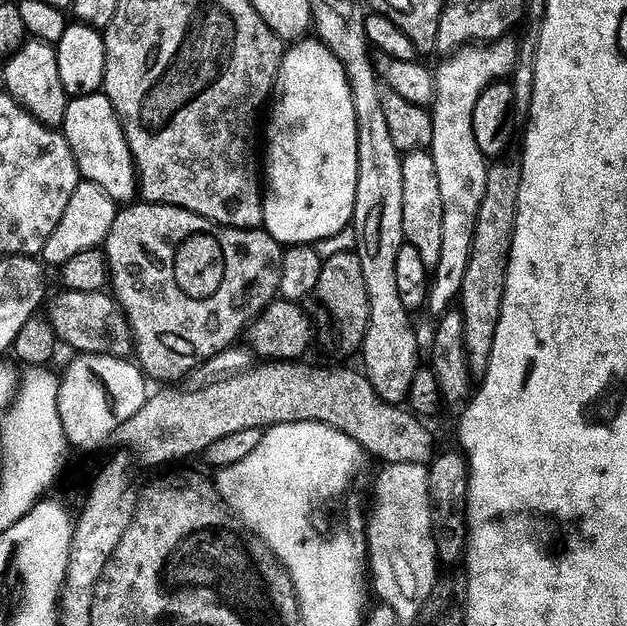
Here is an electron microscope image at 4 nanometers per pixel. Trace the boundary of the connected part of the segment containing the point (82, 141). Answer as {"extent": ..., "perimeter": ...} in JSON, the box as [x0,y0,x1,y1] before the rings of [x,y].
{"extent":[60,93,138,204],"perimeter":[[[105,93],[73,97],[60,128],[75,156],[83,181],[101,186],[117,204],[131,203],[137,197],[138,169],[120,119]]]}

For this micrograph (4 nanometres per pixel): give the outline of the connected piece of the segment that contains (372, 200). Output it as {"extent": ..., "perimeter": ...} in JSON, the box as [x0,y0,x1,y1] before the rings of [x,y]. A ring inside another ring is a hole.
{"extent":[352,138,421,406],"perimeter":[[[394,138],[376,140],[376,176],[358,174],[355,214],[352,231],[356,238],[355,253],[362,262],[366,277],[366,294],[370,298],[370,326],[362,338],[362,372],[385,403],[400,406],[407,401],[416,369],[421,367],[416,332],[408,318],[410,310],[402,306],[396,280],[398,250],[406,243],[402,226],[402,166],[404,156],[394,146]],[[376,178],[376,180],[364,180]]]}

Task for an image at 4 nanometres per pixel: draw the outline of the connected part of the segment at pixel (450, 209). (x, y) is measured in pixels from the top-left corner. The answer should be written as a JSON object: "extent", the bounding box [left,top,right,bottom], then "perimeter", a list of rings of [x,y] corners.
{"extent":[427,38,520,314],"perimeter":[[[512,38],[493,40],[487,44],[465,46],[459,52],[453,52],[443,61],[440,69],[435,69],[436,98],[431,105],[432,143],[430,151],[434,158],[434,166],[438,170],[438,187],[442,189],[442,250],[441,258],[432,272],[432,285],[429,287],[427,309],[443,314],[459,299],[462,282],[465,281],[466,266],[471,258],[471,246],[474,242],[475,223],[478,222],[479,207],[482,206],[483,195],[486,194],[487,174],[490,167],[482,150],[478,150],[478,142],[474,138],[474,106],[478,106],[478,98],[484,91],[497,82],[504,82],[516,71],[520,49]]]}

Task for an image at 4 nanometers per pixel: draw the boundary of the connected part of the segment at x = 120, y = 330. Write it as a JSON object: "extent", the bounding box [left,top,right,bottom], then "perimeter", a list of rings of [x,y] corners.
{"extent":[46,291,133,358],"perimeter":[[[63,291],[46,315],[56,331],[59,343],[68,345],[73,353],[121,358],[133,355],[132,327],[128,324],[128,315],[116,301],[115,295],[107,291]]]}

